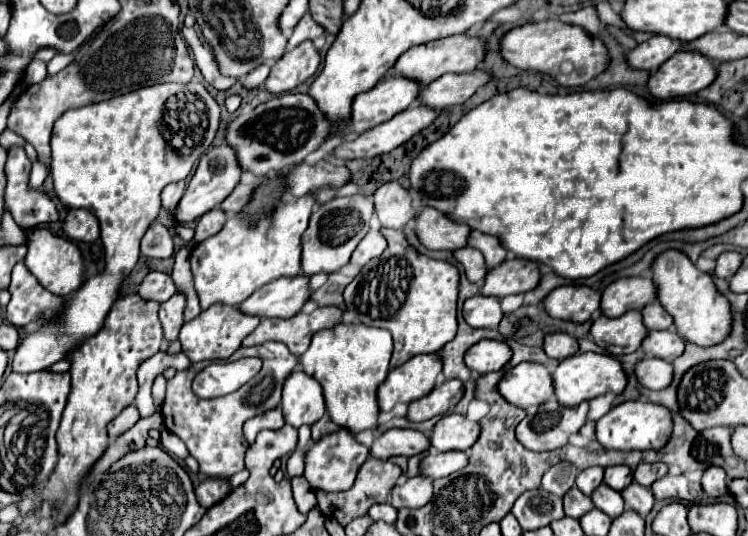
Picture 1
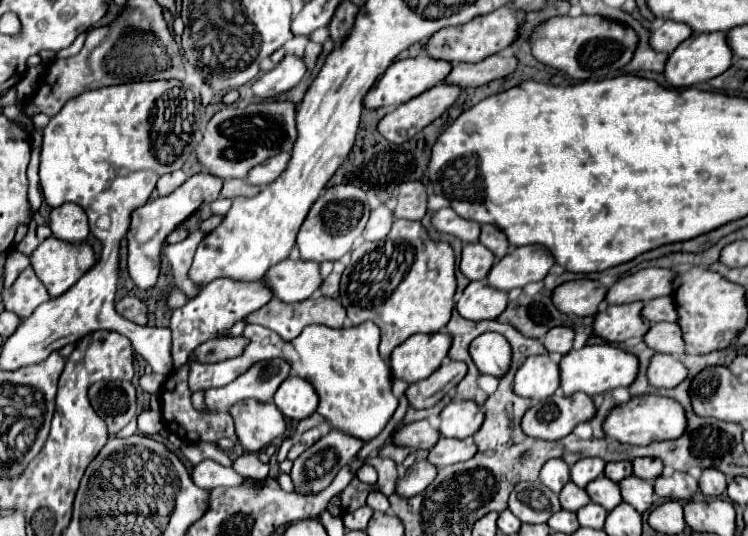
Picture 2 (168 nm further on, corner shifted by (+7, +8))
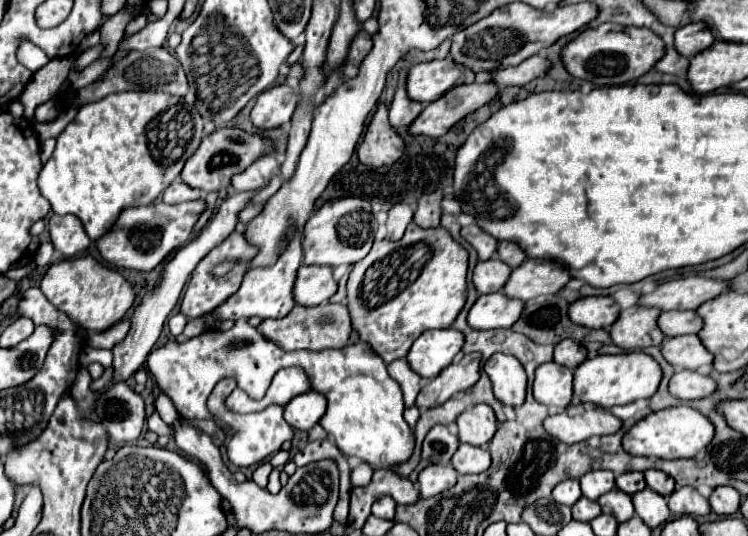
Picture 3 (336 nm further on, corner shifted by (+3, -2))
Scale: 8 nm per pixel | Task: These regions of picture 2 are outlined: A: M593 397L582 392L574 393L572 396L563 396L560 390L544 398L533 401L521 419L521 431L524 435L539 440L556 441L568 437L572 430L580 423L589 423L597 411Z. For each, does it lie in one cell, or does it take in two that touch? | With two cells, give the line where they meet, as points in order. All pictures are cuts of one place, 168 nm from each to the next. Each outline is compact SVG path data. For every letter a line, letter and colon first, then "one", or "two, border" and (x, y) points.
A: one

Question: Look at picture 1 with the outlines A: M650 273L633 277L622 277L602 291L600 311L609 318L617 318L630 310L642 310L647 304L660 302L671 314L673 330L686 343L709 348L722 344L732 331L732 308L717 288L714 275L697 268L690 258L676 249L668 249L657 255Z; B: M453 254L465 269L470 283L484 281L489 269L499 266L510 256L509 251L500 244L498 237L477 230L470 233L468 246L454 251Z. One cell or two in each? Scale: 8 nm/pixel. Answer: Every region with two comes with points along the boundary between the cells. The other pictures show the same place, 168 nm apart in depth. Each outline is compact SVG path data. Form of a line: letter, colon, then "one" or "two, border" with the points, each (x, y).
A: two, border (650, 273), (651, 279), (656, 286), (657, 300)
B: two, border (468, 245), (476, 247), (482, 253), (488, 269)

